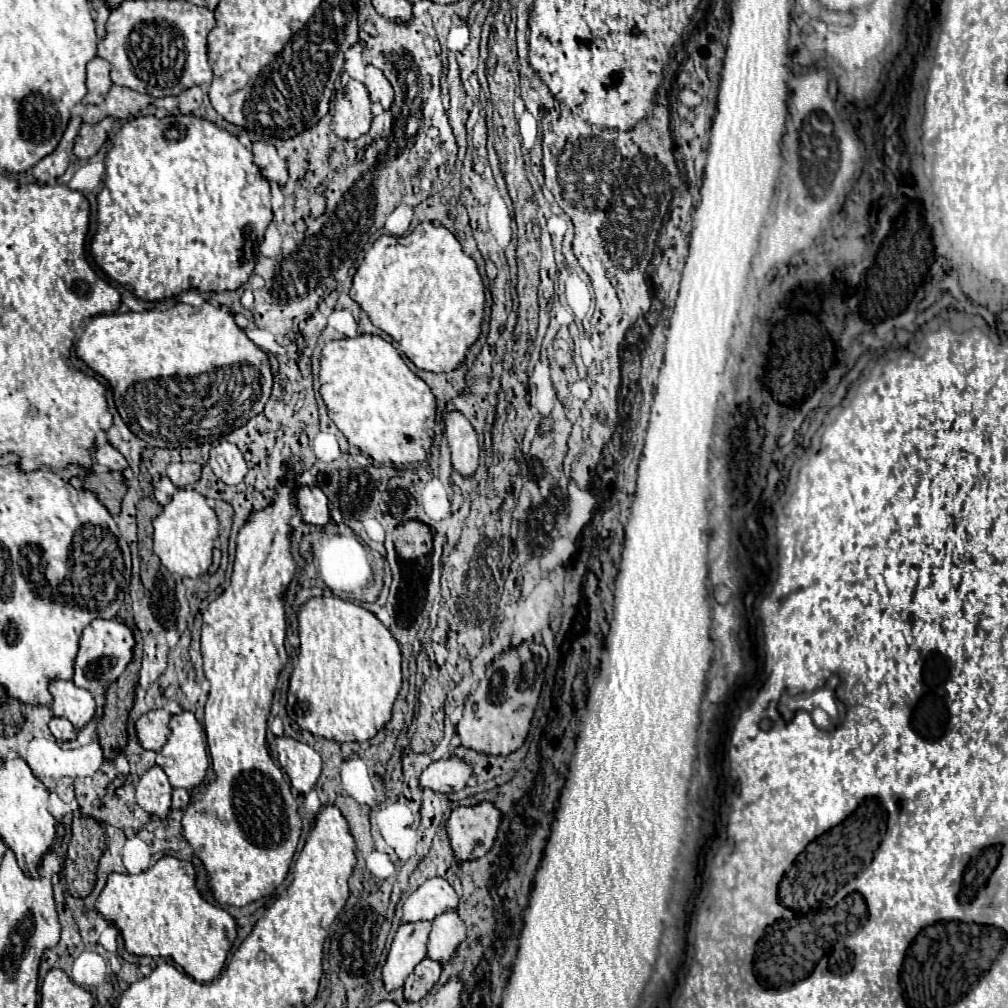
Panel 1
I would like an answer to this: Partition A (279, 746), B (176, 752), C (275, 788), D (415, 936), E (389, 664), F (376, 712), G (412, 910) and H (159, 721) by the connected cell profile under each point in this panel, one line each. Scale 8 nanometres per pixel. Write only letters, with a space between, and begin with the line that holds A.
A
B
C
D
E F
G
H

